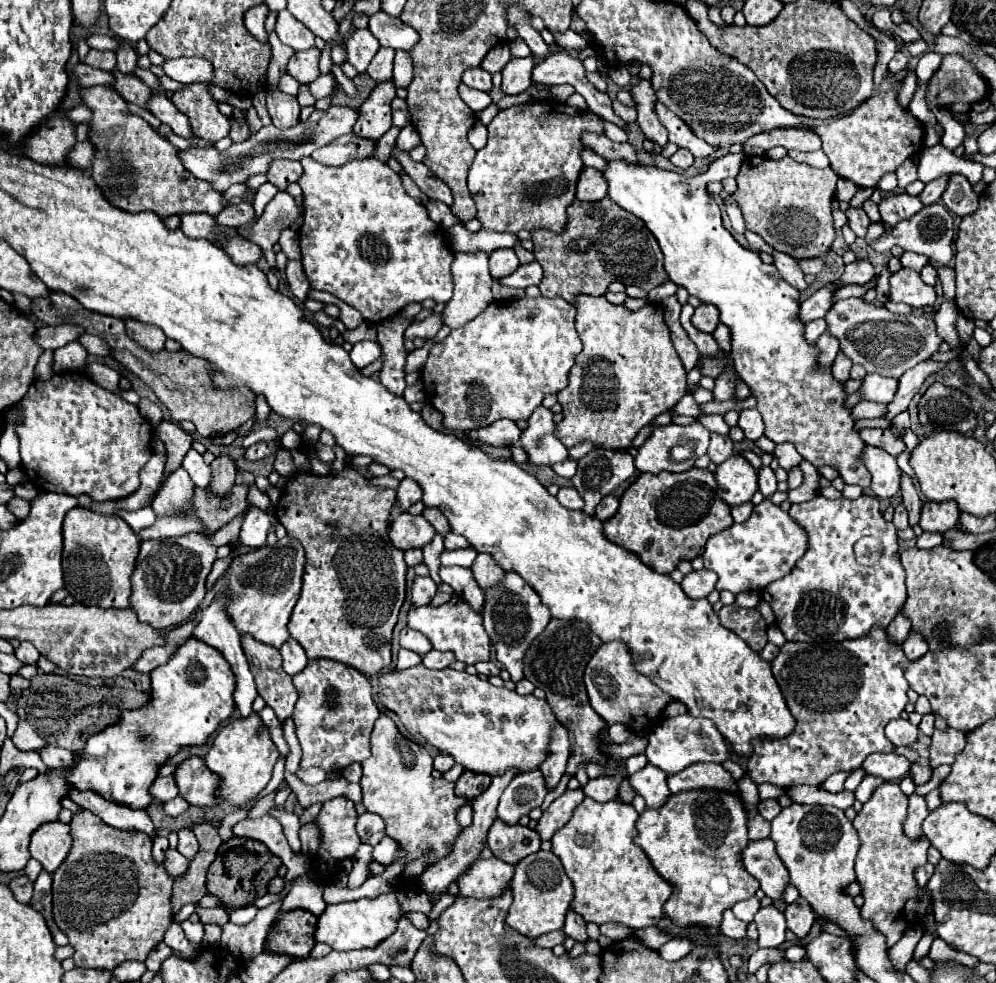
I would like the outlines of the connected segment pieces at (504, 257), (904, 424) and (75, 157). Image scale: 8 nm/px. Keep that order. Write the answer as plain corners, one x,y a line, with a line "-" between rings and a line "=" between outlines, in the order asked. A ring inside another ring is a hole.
499,248
489,256
489,266
493,278
503,278
519,268
519,260
511,248
=
905,410
905,412
899,412
895,418
893,418
893,434
897,436
897,438
901,438
901,432
905,430
905,428
909,428
909,412
=
89,140
77,142
77,146
73,146
73,150
69,152
69,166
87,170
91,166
93,154
95,154
95,148
93,148
93,144

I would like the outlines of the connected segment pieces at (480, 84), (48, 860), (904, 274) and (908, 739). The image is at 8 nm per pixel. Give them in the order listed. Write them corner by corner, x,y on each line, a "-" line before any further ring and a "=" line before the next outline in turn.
469,68
463,74
463,84
475,88
475,90
483,90
489,92
491,90
491,74
485,72
483,68
=
49,822
37,828
31,836
31,856
41,862
41,866
53,874
69,854
73,838
69,826
63,822
=
901,268
899,272
891,274
891,294
889,298
895,302
905,302
911,308
925,308
935,304
935,288
927,286
915,270
=
897,718
891,720
885,728
885,736
893,742
893,746
909,746
917,740
917,732
919,728
913,726
909,720
905,718

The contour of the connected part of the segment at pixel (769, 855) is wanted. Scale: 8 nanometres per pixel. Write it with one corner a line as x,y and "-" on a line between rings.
771,838
749,842
743,854
743,862
747,872
761,880
761,890
769,898
783,900
783,892
789,884
789,872
785,870
781,858
775,854
775,844

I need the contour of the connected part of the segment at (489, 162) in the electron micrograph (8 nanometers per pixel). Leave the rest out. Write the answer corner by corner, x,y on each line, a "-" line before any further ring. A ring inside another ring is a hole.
557,100
527,102
501,110
489,128
489,142
477,152
469,170
469,192
477,204
477,220
483,228
499,232
519,232
519,230
551,230
561,234
567,224
567,208
575,200
577,178
583,170
581,132
603,134
603,122
593,112
583,112
571,108

